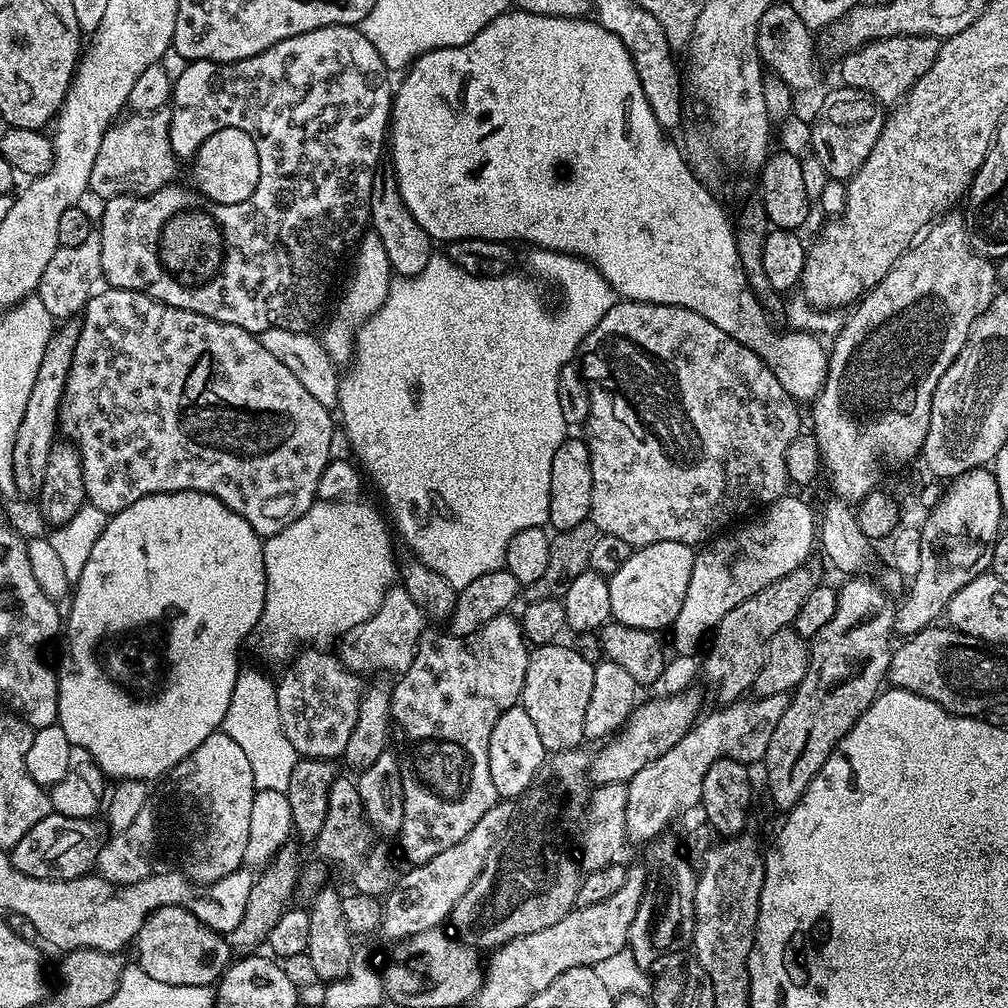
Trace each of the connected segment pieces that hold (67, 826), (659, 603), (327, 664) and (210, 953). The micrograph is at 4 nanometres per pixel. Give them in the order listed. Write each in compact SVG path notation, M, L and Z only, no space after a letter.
M49 814L38 826L30 826L18 842L10 850L12 864L22 870L22 874L30 874L30 878L46 878L47 880L73 880L79 876L87 876L96 867L96 859L100 853L102 835L95 828L91 819L75 820L57 814Z
M658 542L635 549L626 566L607 577L612 620L617 624L655 633L659 633L660 628L671 629L678 618L678 610L682 610L686 586L690 586L693 555L693 549L682 542Z
M316 646L301 651L283 672L284 677L276 684L278 713L282 730L297 757L331 762L343 757L346 742L350 742L350 734L354 734L360 700L364 697L365 685L361 677L351 672L339 655L332 653L331 656L328 650Z
M164 906L154 910L142 930L138 930L134 949L138 967L145 976L166 982L170 986L212 986L224 975L233 959L229 941L213 929L207 928L189 908Z

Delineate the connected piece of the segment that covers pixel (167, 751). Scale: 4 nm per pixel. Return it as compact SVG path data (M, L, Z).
M159 492L159 493L158 493L158 494L150 494L150 495L149 495L149 496L147 496L147 497L146 497L146 498L138 498L138 502L134 502L134 506L126 506L126 510L122 510L122 511L121 511L121 512L118 512L118 513L115 513L115 515L113 515L113 516L112 516L112 517L111 517L111 519L109 519L109 521L108 521L108 525L107 525L107 526L106 526L106 530L102 530L102 538L98 538L98 542L94 542L94 550L90 550L90 558L86 558L86 566L82 566L82 574L81 574L81 575L80 575L80 577L79 577L79 578L78 578L78 579L77 579L77 580L75 580L75 582L74 582L74 591L73 591L73 592L72 592L72 593L71 593L71 596L70 596L70 601L71 601L71 600L72 600L72 605L70 605L70 606L69 606L69 608L68 608L68 612L67 612L67 608L66 608L66 623L65 623L65 624L64 624L64 625L63 625L63 628L62 628L62 640L63 640L63 636L64 636L64 665L62 665L62 666L61 666L61 665L59 665L59 668L58 668L58 679L59 679L59 681L60 681L60 689L59 689L59 690L58 690L58 706L59 706L59 707L60 707L60 719L59 719L59 721L58 721L58 724L59 724L59 725L60 725L60 727L61 727L61 728L62 728L62 730L64 730L64 731L65 731L65 732L66 732L66 736L67 736L67 737L68 737L68 738L69 738L69 741L70 741L70 742L71 742L71 744L72 744L72 747L81 747L81 748L82 748L82 749L84 749L84 750L88 750L88 751L89 751L89 752L90 752L90 754L91 754L91 755L92 755L92 756L93 756L93 758L94 758L94 762L96 762L96 763L97 763L97 764L98 764L98 766L99 766L99 767L100 767L100 768L101 768L101 770L102 770L102 771L103 771L103 772L104 772L104 775L105 775L105 777L108 777L108 778L111 778L111 779L112 779L112 780L113 780L113 781L116 781L116 782L119 782L119 781L122 781L122 780L128 780L128 779L136 779L136 780L142 780L142 781L145 781L145 782L153 782L153 781L152 781L152 780L156 780L156 779L158 779L158 778L159 778L159 776L164 776L164 777L167 777L167 776L168 776L168 775L169 775L169 773L171 773L171 771L172 771L172 769L174 769L174 768L176 768L176 767L177 767L177 766L178 766L178 762L182 762L182 761L183 761L183 760L184 760L184 759L185 759L185 758L187 758L187 756L189 756L189 754L190 754L190 753L192 753L192 752L193 752L193 751L194 751L194 750L198 750L198 746L202 746L202 742L206 742L206 738L210 738L210 734L214 734L214 733L215 733L215 732L217 732L217 731L218 731L218 729L219 729L219 728L220 728L220 727L221 727L221 724L222 724L222 722L223 722L223 720L224 720L224 719L225 719L225 718L226 718L226 712L227 712L227 707L228 707L228 706L230 706L230 698L231 698L231 695L232 695L232 693L233 693L233 692L234 692L234 686L235 686L235 679L236 679L236 678L238 678L238 676L239 676L239 672L240 672L240 670L241 670L241 669L242 669L242 662L240 662L240 647L242 647L242 646L243 646L243 644L244 644L244 639L246 639L246 638L247 638L247 636L249 636L249 637L251 637L251 636L252 636L252 635L253 635L253 632L254 632L254 629L255 629L255 626L256 626L256 624L257 624L257 623L258 623L258 621L259 621L259 620L260 620L260 615L261 615L261 614L262 614L262 610L263 610L263 609L264 609L264 603L265 603L265 602L266 602L266 570L265 570L265 569L264 569L264 546L263 546L263 543L262 543L262 537L261 537L261 536L259 536L259 535L258 535L258 534L257 534L257 532L255 532L255 530L254 530L254 529L252 529L252 527L251 527L251 526L250 526L250 522L246 522L246 518L245 518L245 517L244 517L244 516L243 516L243 515L242 515L242 514L238 514L238 513L237 513L237 512L235 512L235 511L234 511L234 510L230 510L230 509L229 509L229 508L228 508L228 507L226 507L226 506L225 506L225 505L224 505L224 503L222 503L222 501L221 501L221 500L219 500L219 498L218 498L218 497L216 497L216 496L211 496L211 495L210 495L210 494L206 494L206 493L205 493L205 492Z

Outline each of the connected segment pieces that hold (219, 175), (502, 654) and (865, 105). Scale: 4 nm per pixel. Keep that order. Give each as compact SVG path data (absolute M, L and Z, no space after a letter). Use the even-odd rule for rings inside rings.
M227 128L210 134L208 141L196 153L192 166L191 183L195 191L199 192L205 201L214 204L242 202L250 198L250 194L254 194L260 181L260 163L254 138L246 130L237 128Z
M512 614L490 618L486 626L469 636L443 635L431 630L421 635L410 670L403 672L392 688L392 718L404 735L404 756L399 757L404 817L398 841L412 866L430 862L442 850L450 850L454 842L462 842L478 818L498 802L490 779L488 743L494 722L520 704L530 651L520 621Z
M836 86L821 102L816 117L810 120L811 155L822 162L829 178L847 182L860 169L862 162L870 158L870 150L874 150L874 142L878 142L878 134L882 134L885 119L885 109L870 94L857 88Z

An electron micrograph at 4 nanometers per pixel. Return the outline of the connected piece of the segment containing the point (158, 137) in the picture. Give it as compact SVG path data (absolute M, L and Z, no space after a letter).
M172 108L126 116L109 128L102 138L102 146L98 146L98 154L90 170L88 187L91 195L100 196L101 201L111 200L114 196L149 196L177 179L178 157L172 151L172 142L168 137Z

